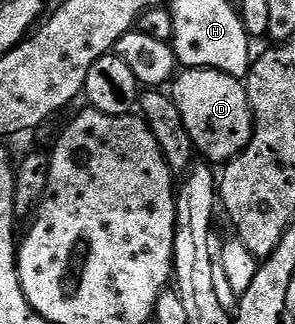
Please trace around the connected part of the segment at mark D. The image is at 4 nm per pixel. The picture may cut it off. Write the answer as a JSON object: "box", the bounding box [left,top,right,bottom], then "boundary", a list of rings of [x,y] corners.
{"box":[170,69,254,163],"boundary":[[[184,69],[171,82],[170,96],[178,111],[182,111],[182,123],[186,123],[186,131],[190,131],[192,146],[205,162],[227,163],[251,143],[254,132],[252,106],[248,103],[248,91],[241,78],[226,75],[221,69]]]}

